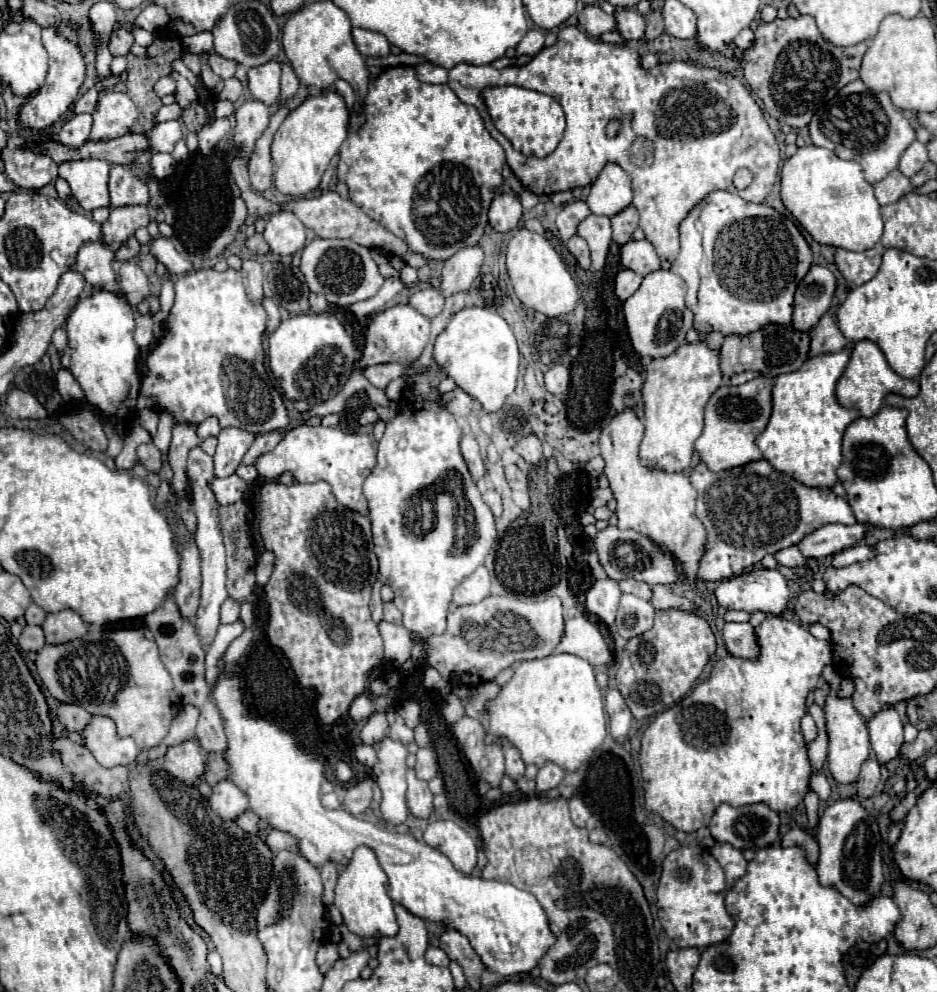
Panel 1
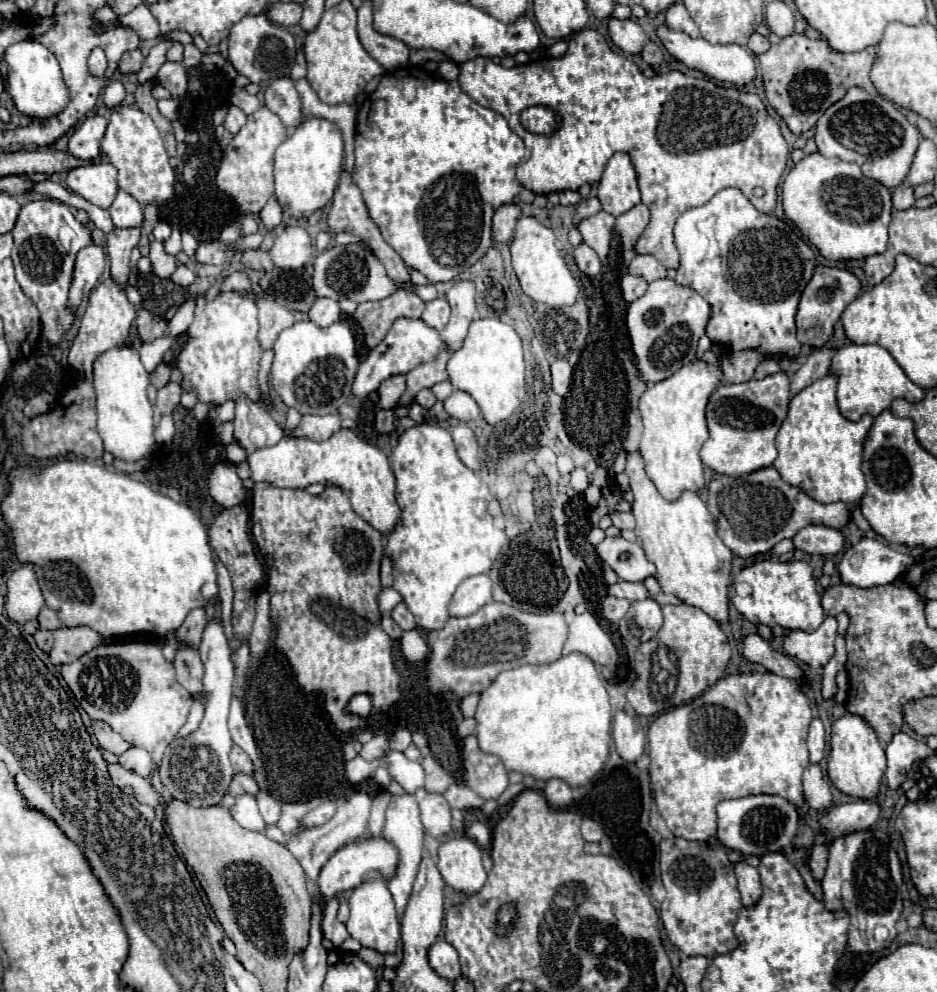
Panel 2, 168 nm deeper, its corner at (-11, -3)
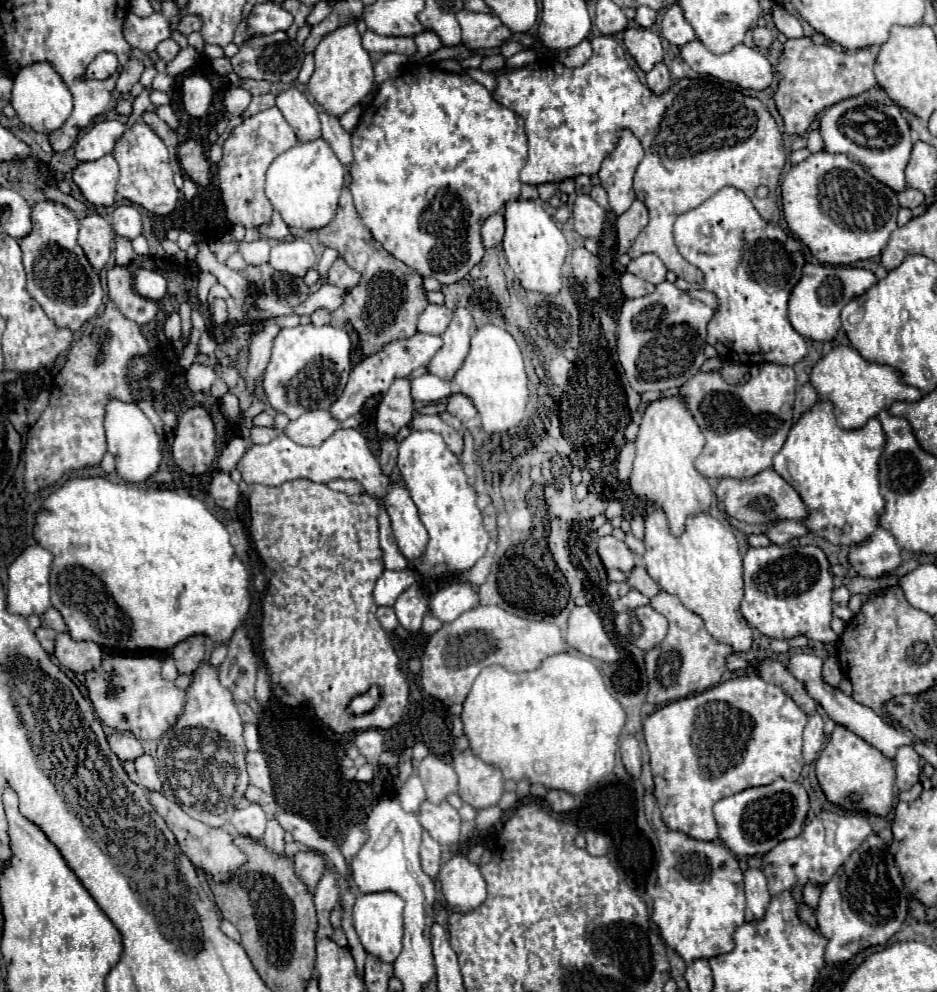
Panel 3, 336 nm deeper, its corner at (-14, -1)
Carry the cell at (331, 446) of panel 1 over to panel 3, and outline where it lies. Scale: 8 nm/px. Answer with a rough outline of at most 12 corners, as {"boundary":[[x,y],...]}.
{"boundary":[[356,429],[320,447],[284,433],[238,463],[246,483],[352,479],[388,511],[412,561],[428,543],[408,489],[382,473]]}

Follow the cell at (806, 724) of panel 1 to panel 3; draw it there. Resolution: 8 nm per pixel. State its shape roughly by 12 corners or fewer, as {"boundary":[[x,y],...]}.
{"boundary":[[810,715],[802,755],[816,761],[824,743],[824,719]]}

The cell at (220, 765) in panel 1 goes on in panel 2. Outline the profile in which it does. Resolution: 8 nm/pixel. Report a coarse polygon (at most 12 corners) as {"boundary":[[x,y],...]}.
{"boundary":[[243,773],[231,781],[229,793],[233,797],[249,793],[257,795],[257,783]]}

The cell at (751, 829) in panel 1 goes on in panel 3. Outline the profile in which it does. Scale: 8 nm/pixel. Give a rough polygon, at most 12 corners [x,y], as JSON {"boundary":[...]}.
{"boundary":[[800,783],[750,787],[714,805],[724,845],[766,855],[800,835]]}

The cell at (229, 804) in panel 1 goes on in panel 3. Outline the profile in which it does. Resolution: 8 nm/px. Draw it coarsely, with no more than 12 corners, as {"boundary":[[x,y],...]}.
{"boundary":[[258,803],[236,809],[232,827],[262,839],[266,813]]}

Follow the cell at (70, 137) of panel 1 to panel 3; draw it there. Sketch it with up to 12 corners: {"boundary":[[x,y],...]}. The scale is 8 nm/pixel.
{"boundary":[[94,123],[74,149],[78,161],[112,153],[124,123]]}

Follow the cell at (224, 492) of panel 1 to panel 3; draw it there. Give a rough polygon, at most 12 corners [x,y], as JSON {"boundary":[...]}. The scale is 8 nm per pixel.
{"boundary":[[222,471],[212,477],[210,493],[222,509],[234,509],[238,485]]}

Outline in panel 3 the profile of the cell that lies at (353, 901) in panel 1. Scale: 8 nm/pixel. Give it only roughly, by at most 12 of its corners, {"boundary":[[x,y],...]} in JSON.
{"boundary":[[360,893],[354,929],[364,949],[392,963],[402,951],[404,899]]}

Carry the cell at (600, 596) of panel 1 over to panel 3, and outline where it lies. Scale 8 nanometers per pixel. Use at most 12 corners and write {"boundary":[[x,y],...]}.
{"boundary":[[640,591],[616,599],[612,603],[614,613],[636,609],[648,603]]}

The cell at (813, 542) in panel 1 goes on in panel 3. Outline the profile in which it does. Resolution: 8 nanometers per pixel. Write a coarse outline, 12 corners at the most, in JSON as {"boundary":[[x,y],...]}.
{"boundary":[[778,521],[768,529],[768,539],[786,545],[808,535],[802,521]]}

